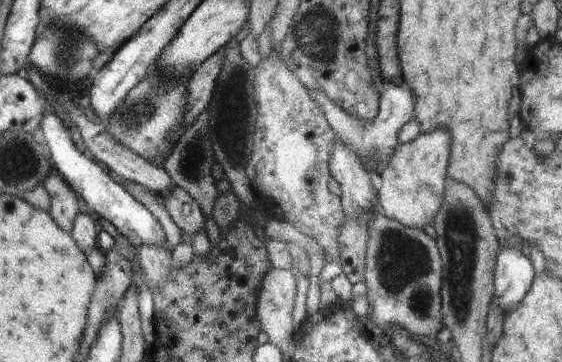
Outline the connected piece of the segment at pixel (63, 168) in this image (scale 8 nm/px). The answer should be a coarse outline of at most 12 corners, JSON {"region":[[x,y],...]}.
{"region":[[56,113],[39,129],[61,177],[135,247],[166,241],[157,219],[78,151]]}

